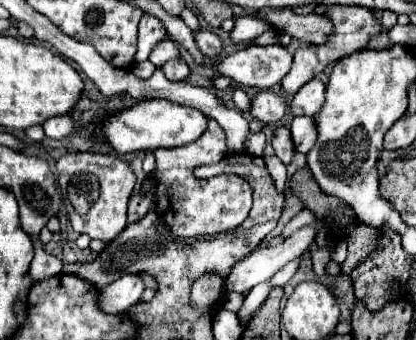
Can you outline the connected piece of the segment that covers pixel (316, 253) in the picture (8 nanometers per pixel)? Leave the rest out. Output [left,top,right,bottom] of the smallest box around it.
[309,243,331,278]

